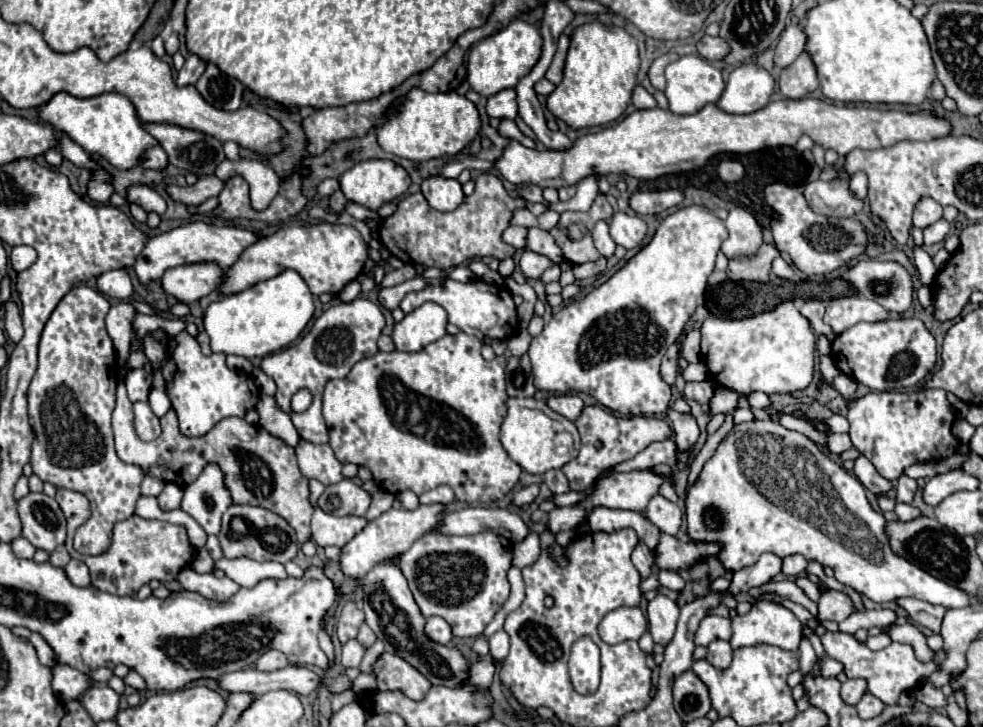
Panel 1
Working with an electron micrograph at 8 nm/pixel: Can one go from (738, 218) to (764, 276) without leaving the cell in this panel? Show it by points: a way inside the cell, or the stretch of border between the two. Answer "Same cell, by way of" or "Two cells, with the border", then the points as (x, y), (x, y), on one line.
Two cells, with the border (729, 259), (743, 257), (752, 259), (754, 256), (756, 256), (758, 250), (765, 244)

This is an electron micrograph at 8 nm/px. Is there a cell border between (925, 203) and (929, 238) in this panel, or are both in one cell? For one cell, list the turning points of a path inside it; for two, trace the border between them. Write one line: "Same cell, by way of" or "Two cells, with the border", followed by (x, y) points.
Two cells, with the border (923, 229), (927, 228), (928, 226), (931, 226), (932, 224), (934, 224), (934, 222), (938, 222), (938, 220), (941, 220), (943, 218)

